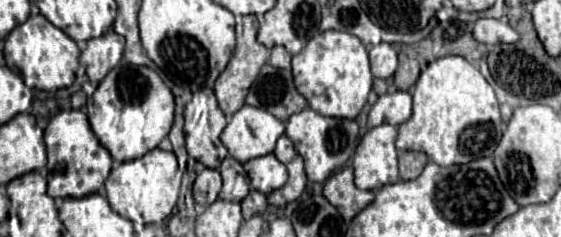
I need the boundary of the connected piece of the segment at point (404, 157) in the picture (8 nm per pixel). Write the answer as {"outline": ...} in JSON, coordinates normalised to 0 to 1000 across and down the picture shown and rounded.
{"outline":[[[711,641],[711,734],[715,759],[743,751],[761,692],[761,658],[754,641]]]}

